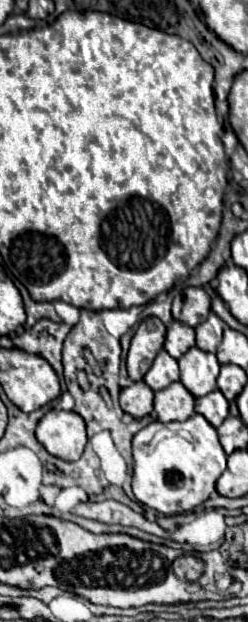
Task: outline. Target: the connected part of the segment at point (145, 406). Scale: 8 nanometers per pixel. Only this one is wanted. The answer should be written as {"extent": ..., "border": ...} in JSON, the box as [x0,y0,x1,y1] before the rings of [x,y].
{"extent":[119,381,153,417],"border":[[[135,381],[121,389],[119,403],[121,409],[131,417],[145,417],[153,411],[153,391],[145,385],[145,381]]]}

